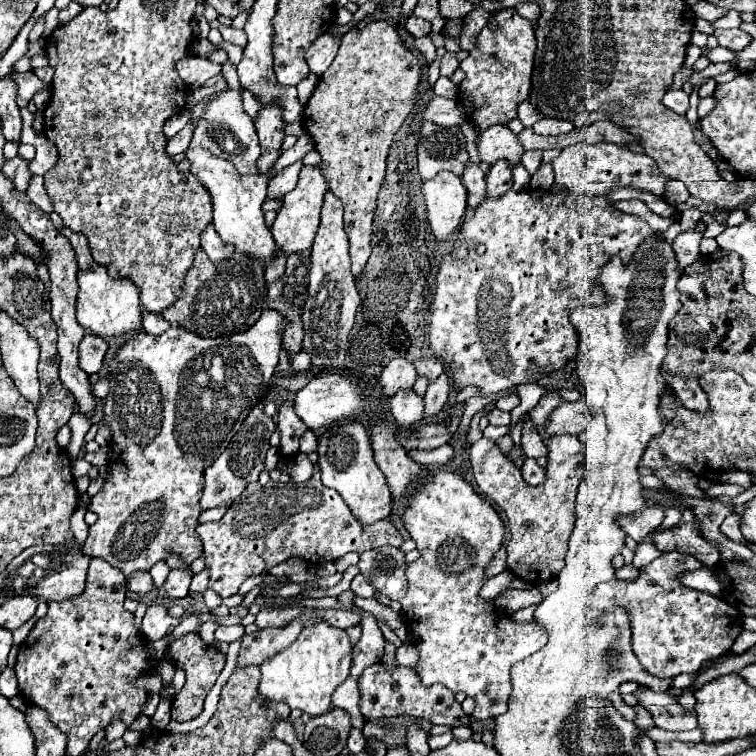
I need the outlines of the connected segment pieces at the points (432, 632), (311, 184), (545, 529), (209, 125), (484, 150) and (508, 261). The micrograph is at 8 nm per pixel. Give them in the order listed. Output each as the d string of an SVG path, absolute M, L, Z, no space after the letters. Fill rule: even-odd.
M438 471L428 473L422 479L400 519L404 523L404 529L416 541L416 549L420 551L420 557L406 569L408 591L400 601L406 625L420 651L420 681L424 685L440 683L454 693L462 691L472 697L476 701L476 707L472 711L474 719L494 719L506 713L508 697L512 691L510 667L516 661L540 651L546 645L546 631L540 629L534 621L514 623L510 615L498 613L494 605L478 597L478 591L484 585L482 571L502 545L504 523L500 515L472 489L472 485L464 477L452 471Z
M304 165L300 171L300 181L298 181L296 189L282 197L282 207L280 207L278 217L272 225L272 237L282 251L286 251L290 255L290 253L304 253L310 249L316 229L318 229L318 223L320 223L322 201L328 191L330 191L330 187L322 173L322 165L316 165L316 167Z
M572 435L544 439L548 445L548 479L533 487L521 476L513 462L500 453L494 441L480 439L470 447L470 463L474 479L482 493L486 493L506 515L510 525L510 541L506 543L506 569L528 583L546 583L562 571L568 551L568 537L576 521L576 493L584 475L582 441Z
M226 89L226 91L218 93L204 107L204 113L198 119L198 125L196 125L190 147L206 147L216 157L234 161L234 167L242 175L258 173L256 161L260 157L260 145L258 145L254 123L252 123L252 119L246 115L246 111L242 107L242 91L240 89Z
M492 125L478 137L478 155L486 165L494 165L496 161L506 159L510 167L514 167L520 163L524 147L506 125Z
M578 143L564 147L562 153L552 161L552 169L554 183L562 186L565 194L550 195L548 191L538 189L510 189L504 197L486 199L478 207L478 221L476 211L472 219L464 221L468 255L464 259L456 259L448 253L444 267L438 273L438 319L430 325L428 339L430 349L444 363L458 391L472 385L482 397L486 397L486 393L494 395L516 385L532 383L546 369L548 373L562 369L578 355L578 331L574 325L570 325L570 313L582 305L606 305L608 301L602 289L592 289L596 287L594 281L598 279L598 273L602 273L602 265L610 261L610 257L620 257L622 263L630 261L630 257L638 251L638 245L642 245L642 241L654 233L646 221L622 211L614 211L614 201L606 199L614 187L634 187L638 191L664 197L668 177L662 177L656 161L652 161L648 155L628 151L614 143ZM478 243L486 245L486 253L476 253L474 247Z

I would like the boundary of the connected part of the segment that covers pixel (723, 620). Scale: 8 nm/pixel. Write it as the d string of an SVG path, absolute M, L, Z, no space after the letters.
M670 551L662 553L648 567L642 567L634 581L614 579L600 583L590 605L594 625L602 623L608 609L624 607L630 617L632 651L644 671L662 679L698 671L700 663L726 655L742 633L742 613L734 605L716 595L682 585L680 575L700 567L702 563L694 555Z

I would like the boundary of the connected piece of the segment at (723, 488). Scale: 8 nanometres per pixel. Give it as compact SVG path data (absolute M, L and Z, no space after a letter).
M712 483L708 485L706 489L702 489L708 497L718 497L718 495L740 495L742 493L742 487L738 485L722 485L722 483Z

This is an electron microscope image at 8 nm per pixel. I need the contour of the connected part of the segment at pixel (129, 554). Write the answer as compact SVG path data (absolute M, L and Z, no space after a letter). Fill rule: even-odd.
M264 309L262 317L256 321L256 325L252 325L246 333L236 333L236 335L230 335L230 337L204 339L204 337L200 337L196 333L190 333L182 327L170 327L162 335L150 335L150 333L138 331L138 333L134 333L132 339L128 339L126 343L120 345L118 353L108 363L110 391L104 397L104 407L102 407L104 423L110 427L110 451L112 451L110 477L106 479L102 489L92 497L92 501L88 505L88 511L96 513L98 521L90 527L88 539L84 543L82 551L86 555L100 557L100 559L108 561L112 567L120 569L126 579L136 571L150 571L158 561L166 561L166 557L170 557L170 553L182 555L182 561L186 561L186 565L190 565L196 557L202 555L202 543L200 543L200 537L196 533L196 527L200 523L198 517L204 511L200 507L200 497L202 497L202 489L204 489L202 473L206 471L206 465L210 465L210 461L214 461L214 457L218 457L218 453L222 453L222 449L226 449L228 441L238 433L244 417L250 413L254 403L264 397L266 389L270 387L270 379L276 371L276 365L278 365L278 359L280 359L280 349L282 349L282 339L280 339L282 325L284 325L284 317L280 313L276 313L272 309Z

